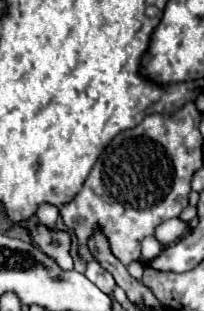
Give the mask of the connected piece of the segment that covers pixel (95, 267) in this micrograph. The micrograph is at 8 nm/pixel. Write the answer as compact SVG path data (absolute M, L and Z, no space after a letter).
M90 260L88 264L86 264L86 272L84 272L100 290L104 290L104 292L108 292L108 294L112 294L112 290L114 290L114 286L116 286L116 282L114 282L114 278L112 278L112 274L110 272L106 272L96 260Z

